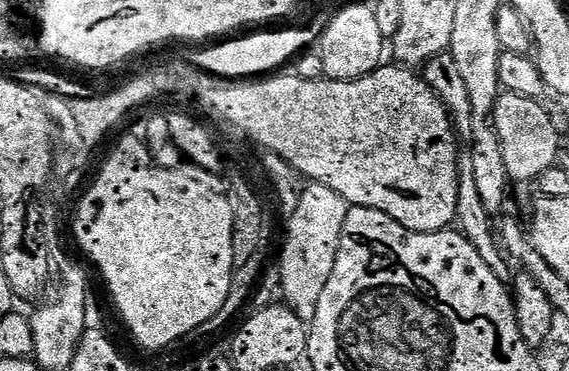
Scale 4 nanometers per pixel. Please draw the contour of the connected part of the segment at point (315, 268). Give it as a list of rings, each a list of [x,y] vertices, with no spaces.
[[[311,183],[306,186],[296,210],[287,221],[287,242],[283,245],[283,258],[279,261],[279,277],[283,280],[283,293],[287,296],[284,297],[286,304],[297,310],[300,317],[304,319],[315,316],[315,308],[321,299],[321,293],[325,291],[325,285],[329,283],[329,277],[333,275],[348,208],[347,200],[337,195],[337,191],[324,185]]]

